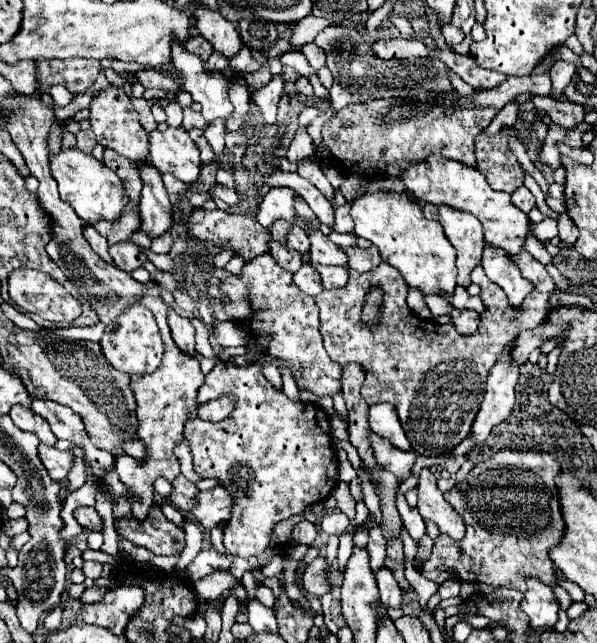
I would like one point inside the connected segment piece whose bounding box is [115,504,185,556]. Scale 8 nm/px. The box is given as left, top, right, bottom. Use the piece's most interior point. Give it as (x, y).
(156, 533)

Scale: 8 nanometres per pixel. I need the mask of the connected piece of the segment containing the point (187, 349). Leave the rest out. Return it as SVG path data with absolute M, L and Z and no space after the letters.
M169 310L169 328L175 344L189 356L195 356L195 328L187 318L181 318L173 310Z

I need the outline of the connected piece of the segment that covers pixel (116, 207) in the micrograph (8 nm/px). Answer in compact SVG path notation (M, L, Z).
M77 148L61 150L57 156L51 156L51 172L59 184L61 200L67 202L85 224L95 224L99 220L115 222L119 220L123 208L129 204L119 176L111 168L95 160L91 154L83 154Z

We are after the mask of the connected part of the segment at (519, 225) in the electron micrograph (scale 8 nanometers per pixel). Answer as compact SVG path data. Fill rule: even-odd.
M429 156L419 166L407 168L401 174L401 180L423 202L447 204L451 208L471 212L483 224L485 240L489 244L501 246L509 254L521 254L525 250L523 242L531 232L529 216L511 202L511 196L507 192L495 192L493 188L489 188L485 176L477 168L469 168L465 164L441 156Z

